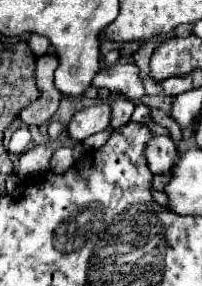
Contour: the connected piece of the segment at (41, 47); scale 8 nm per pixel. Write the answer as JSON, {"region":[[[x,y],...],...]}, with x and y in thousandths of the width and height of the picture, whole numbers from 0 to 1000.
{"region":[[[158,115],[149,122],[149,164],[158,164],[158,178],[178,178],[178,192],[218,192],[228,178],[238,178],[238,136],[228,129],[208,129],[208,122],[178,122],[178,115]]]}

